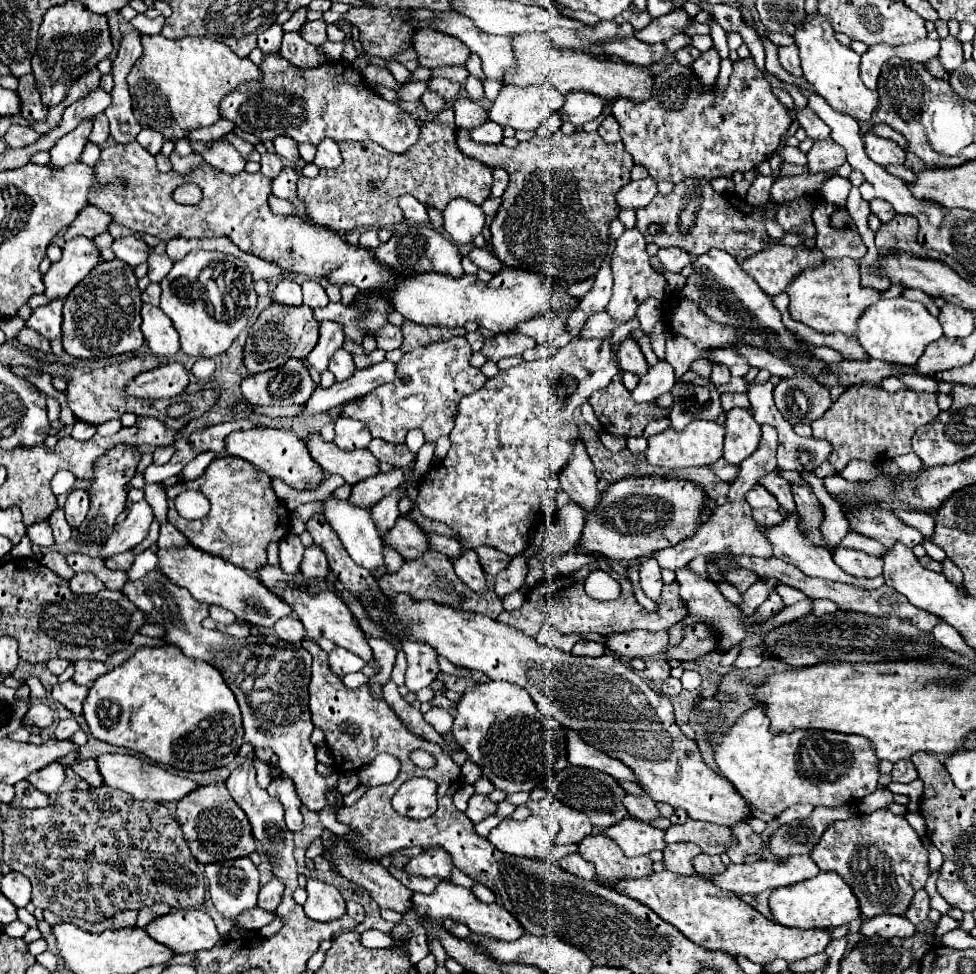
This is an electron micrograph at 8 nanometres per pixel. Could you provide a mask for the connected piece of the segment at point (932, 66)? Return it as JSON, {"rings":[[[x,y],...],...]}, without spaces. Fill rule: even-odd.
{"rings":[[[935,56],[935,58],[931,58],[931,60],[925,60],[925,68],[935,76],[935,78],[941,78],[941,80],[945,80],[945,82],[949,82],[949,72],[943,68],[943,64],[941,64],[941,60]]]}

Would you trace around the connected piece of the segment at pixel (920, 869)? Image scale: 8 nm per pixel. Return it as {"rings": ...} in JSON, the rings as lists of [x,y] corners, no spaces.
{"rings":[[[889,810],[831,822],[811,852],[811,858],[819,870],[837,872],[853,888],[865,918],[877,914],[903,916],[915,892],[925,888],[925,880],[929,878],[929,860],[921,838],[905,818]]]}

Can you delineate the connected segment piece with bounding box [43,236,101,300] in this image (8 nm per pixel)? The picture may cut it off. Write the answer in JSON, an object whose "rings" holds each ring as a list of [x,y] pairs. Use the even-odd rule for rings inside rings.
{"rings":[[[77,238],[63,246],[63,256],[59,262],[51,264],[47,274],[43,276],[45,296],[65,298],[69,292],[93,270],[101,264],[101,252],[91,238]]]}

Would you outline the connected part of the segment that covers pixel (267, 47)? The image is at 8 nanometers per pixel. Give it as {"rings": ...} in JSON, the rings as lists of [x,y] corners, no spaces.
{"rings":[[[273,24],[269,28],[269,32],[263,32],[261,34],[261,40],[257,42],[257,46],[263,50],[263,52],[269,52],[269,54],[277,54],[281,48],[281,40],[283,40],[283,26],[281,24]]]}

